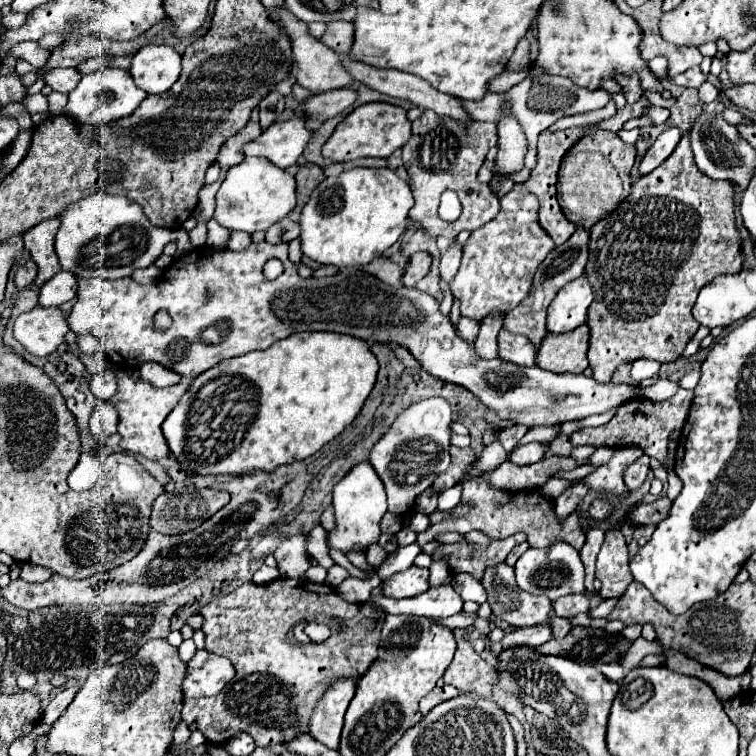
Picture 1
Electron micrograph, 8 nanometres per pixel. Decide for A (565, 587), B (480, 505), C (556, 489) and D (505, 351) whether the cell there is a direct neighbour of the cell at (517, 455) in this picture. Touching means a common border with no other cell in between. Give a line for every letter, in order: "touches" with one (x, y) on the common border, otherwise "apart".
A: apart
B: apart
C: apart
D: apart

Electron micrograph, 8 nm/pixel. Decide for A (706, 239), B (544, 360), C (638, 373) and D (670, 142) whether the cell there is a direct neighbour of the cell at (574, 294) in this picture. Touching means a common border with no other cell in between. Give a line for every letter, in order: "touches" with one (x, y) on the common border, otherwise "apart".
A: touches (594, 296)
B: touches (568, 331)
C: apart
D: apart

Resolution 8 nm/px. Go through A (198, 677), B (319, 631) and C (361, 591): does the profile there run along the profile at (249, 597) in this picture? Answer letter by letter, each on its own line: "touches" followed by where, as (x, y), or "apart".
A: touches (226, 683)
B: touches (323, 624)
C: touches (347, 601)

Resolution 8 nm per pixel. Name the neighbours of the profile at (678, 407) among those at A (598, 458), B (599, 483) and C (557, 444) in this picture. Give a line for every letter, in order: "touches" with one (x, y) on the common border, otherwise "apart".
A: touches (605, 446)
B: touches (632, 445)
C: touches (570, 442)

